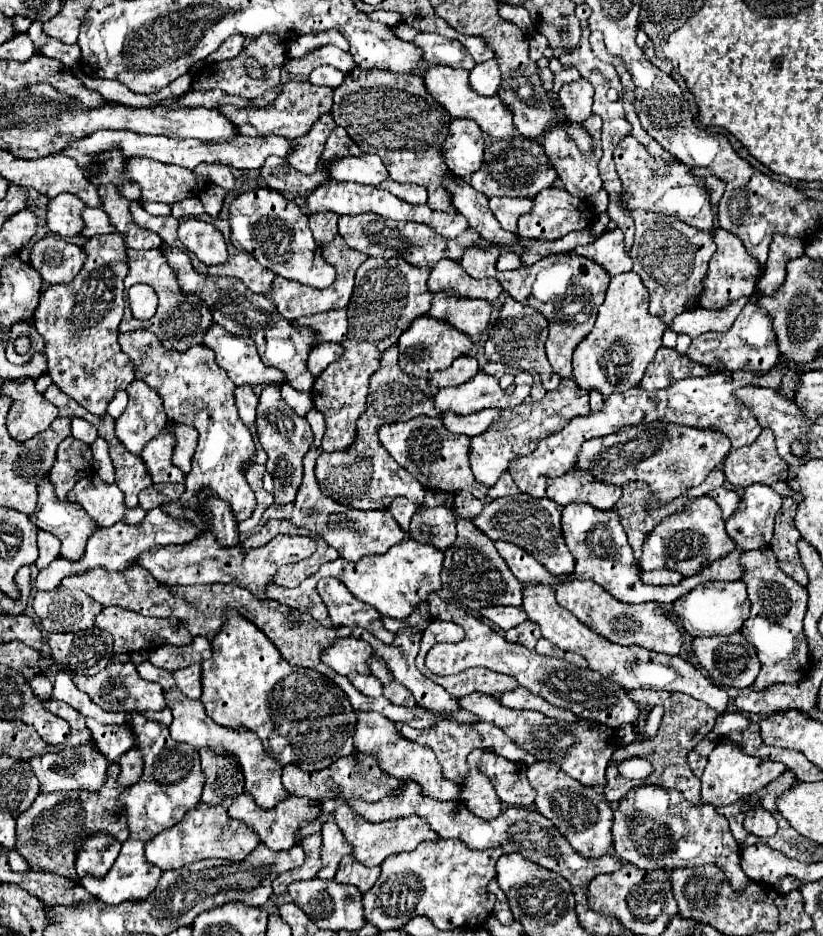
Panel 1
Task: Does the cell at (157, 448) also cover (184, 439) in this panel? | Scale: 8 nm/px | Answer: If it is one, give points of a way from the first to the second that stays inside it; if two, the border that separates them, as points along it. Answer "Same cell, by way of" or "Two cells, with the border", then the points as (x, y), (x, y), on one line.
Two cells, with the border (172, 423), (175, 447), (173, 448), (171, 462), (172, 465), (175, 465), (186, 475)

